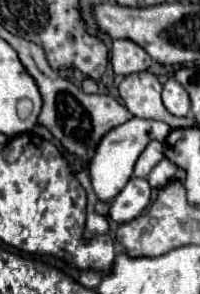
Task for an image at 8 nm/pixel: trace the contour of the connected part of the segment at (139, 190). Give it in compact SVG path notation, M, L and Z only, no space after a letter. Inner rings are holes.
M131 177L129 183L123 187L123 191L111 201L109 205L109 217L117 223L127 223L135 217L139 217L151 201L151 185L147 179Z

